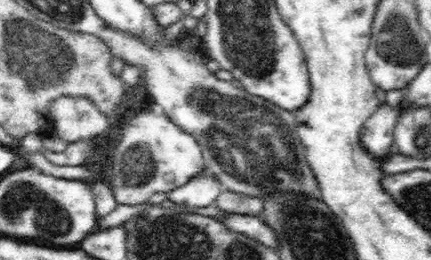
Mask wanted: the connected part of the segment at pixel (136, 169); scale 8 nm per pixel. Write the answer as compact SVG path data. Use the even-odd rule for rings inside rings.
M148 106L137 111L131 108L118 124L122 126L122 129L108 151L110 157L107 161L107 166L111 168L112 172L110 190L113 191L118 204L135 206L135 204L148 203L148 198L153 192L155 194L169 192L183 186L187 180L197 178L199 174L203 174L203 170L206 170L200 144L194 139L194 136L183 132L156 107L149 108Z

